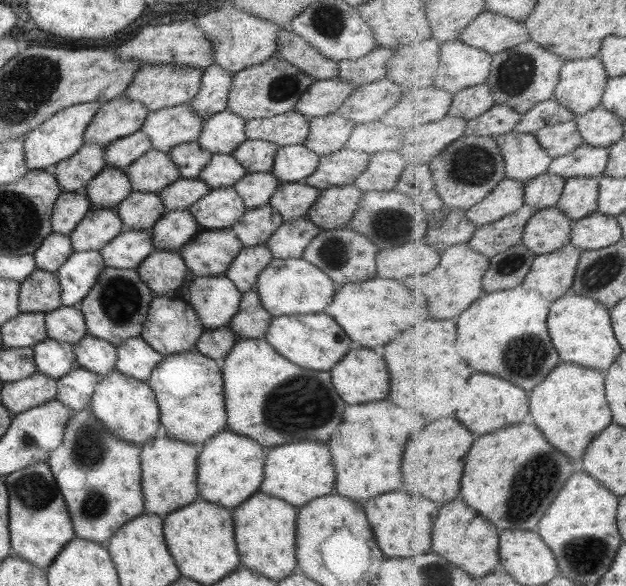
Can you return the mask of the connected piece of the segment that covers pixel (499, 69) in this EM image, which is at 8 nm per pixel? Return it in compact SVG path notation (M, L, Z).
M532 40L493 55L493 67L487 83L497 104L506 104L518 112L528 112L538 103L550 100L561 81L566 60Z

